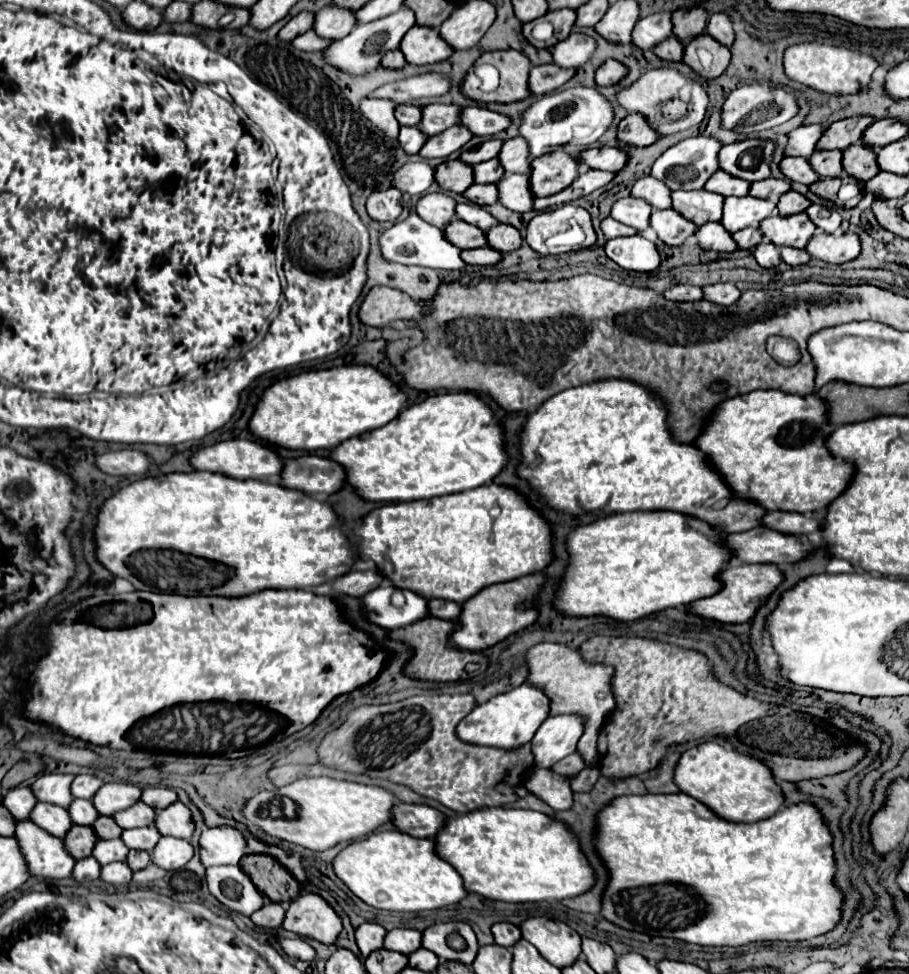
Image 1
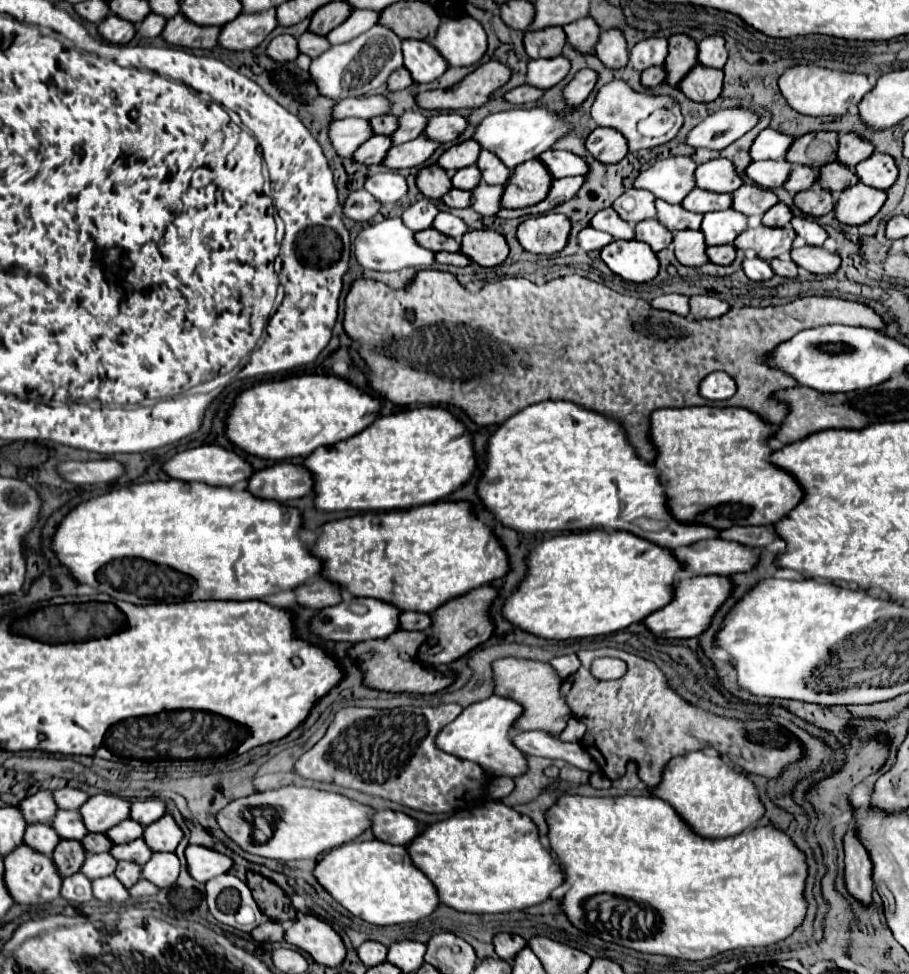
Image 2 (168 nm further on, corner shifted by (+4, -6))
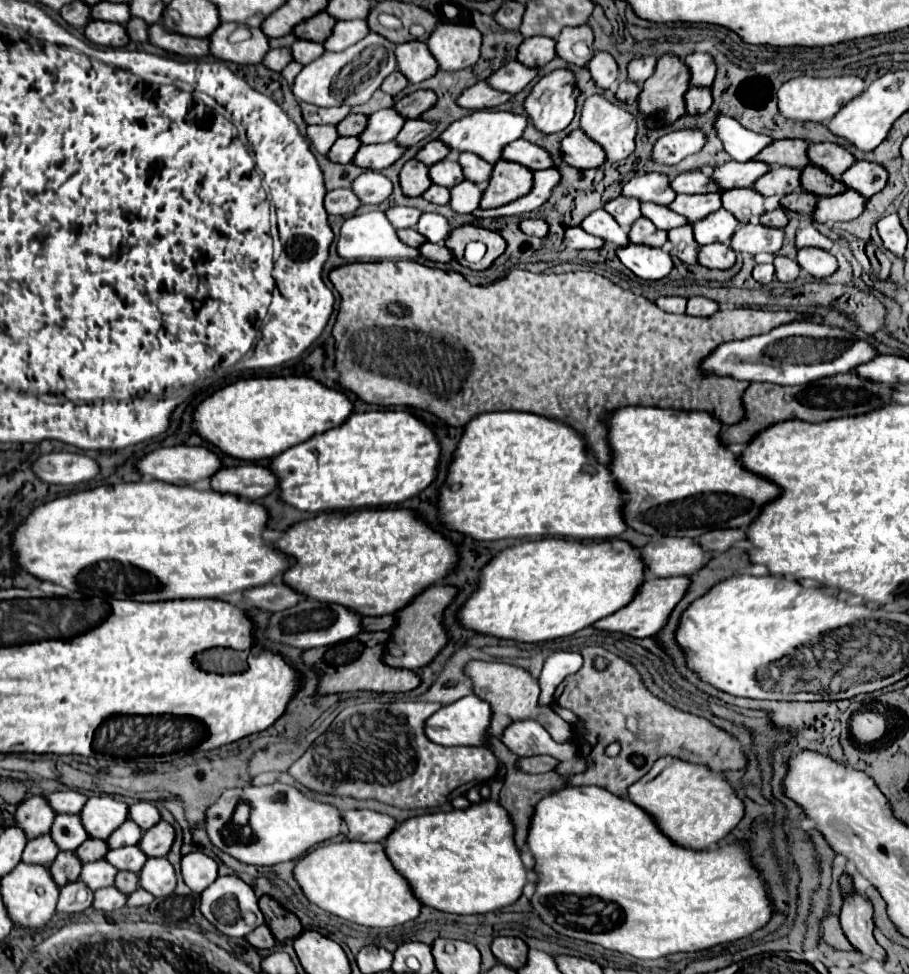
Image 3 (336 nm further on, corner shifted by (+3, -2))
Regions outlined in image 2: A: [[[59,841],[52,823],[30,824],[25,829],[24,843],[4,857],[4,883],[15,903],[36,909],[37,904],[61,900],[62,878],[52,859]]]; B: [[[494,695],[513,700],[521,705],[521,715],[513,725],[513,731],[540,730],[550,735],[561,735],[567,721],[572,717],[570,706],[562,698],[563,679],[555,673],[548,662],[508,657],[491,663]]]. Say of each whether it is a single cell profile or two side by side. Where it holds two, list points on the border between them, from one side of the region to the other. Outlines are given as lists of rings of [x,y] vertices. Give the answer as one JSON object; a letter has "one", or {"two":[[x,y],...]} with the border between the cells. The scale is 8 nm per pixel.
{"A":{"two":[[23,843],[37,851],[51,857]]},"B":"one"}

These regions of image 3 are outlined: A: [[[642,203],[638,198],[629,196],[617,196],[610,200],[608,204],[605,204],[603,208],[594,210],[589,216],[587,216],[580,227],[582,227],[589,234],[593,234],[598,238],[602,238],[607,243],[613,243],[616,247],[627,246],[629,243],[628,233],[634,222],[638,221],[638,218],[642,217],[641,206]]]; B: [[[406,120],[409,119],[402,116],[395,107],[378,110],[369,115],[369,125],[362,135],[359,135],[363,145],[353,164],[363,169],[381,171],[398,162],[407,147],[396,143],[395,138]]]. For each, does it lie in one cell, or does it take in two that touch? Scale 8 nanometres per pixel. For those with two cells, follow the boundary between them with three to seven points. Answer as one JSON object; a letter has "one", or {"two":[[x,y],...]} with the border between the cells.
{"A":{"two":[[603,208],[614,220],[627,233]]},"B":{"two":[[394,141],[378,143],[363,145]]}}

